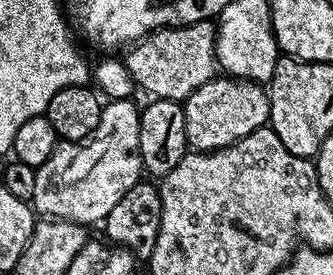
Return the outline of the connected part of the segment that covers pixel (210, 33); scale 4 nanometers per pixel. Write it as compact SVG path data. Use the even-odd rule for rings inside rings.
M212 21L192 22L190 26L171 26L155 30L128 47L123 61L134 83L154 99L170 98L181 102L218 73L217 28Z

